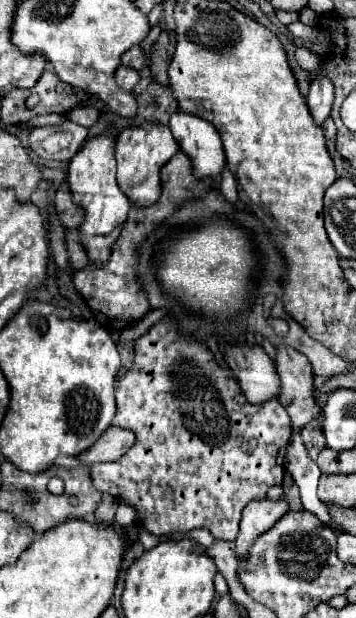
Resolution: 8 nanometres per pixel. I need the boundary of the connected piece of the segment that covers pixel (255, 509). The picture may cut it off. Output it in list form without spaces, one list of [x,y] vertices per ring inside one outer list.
[[[279,498],[279,500],[255,500],[251,504],[247,504],[247,508],[243,510],[243,518],[241,518],[241,526],[239,526],[239,534],[235,540],[235,552],[237,552],[237,560],[239,564],[245,562],[251,546],[255,544],[255,540],[265,534],[269,528],[273,528],[279,520],[279,516],[283,516],[289,510],[287,500]]]

